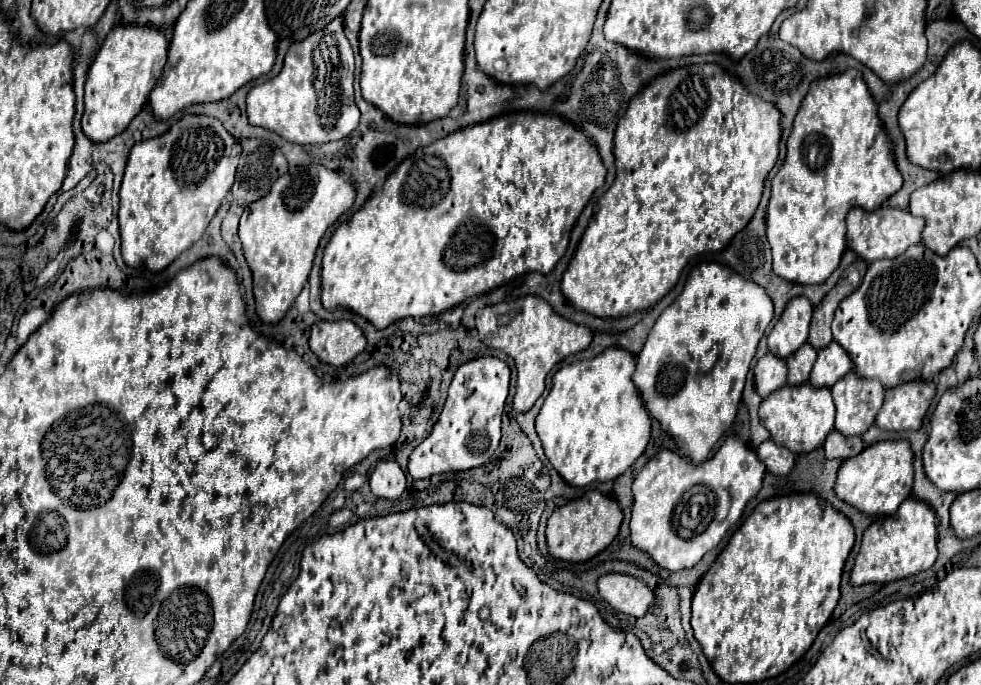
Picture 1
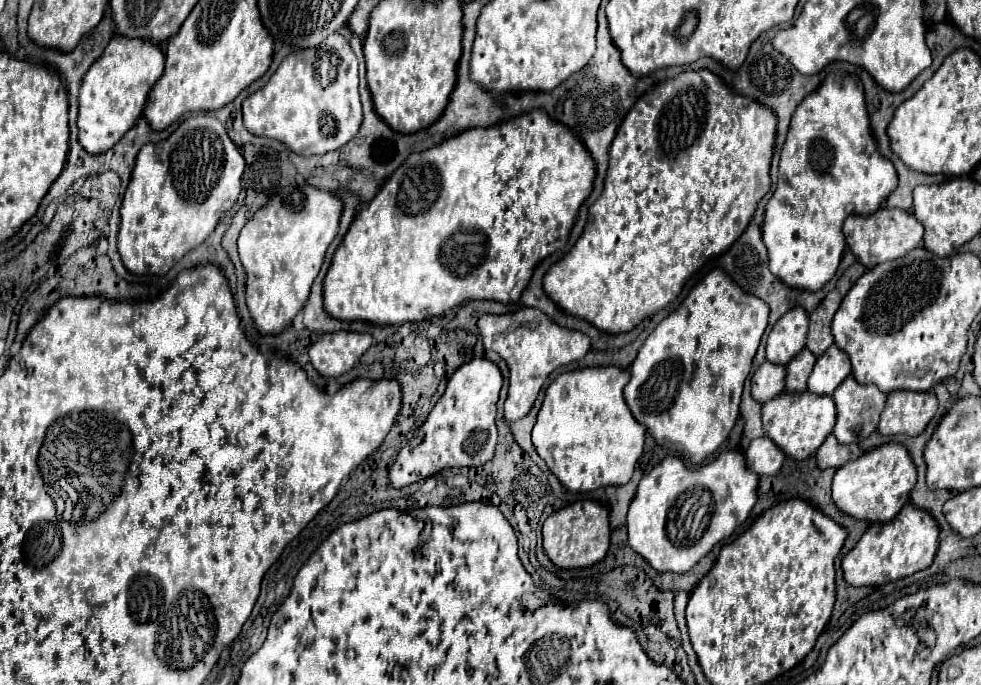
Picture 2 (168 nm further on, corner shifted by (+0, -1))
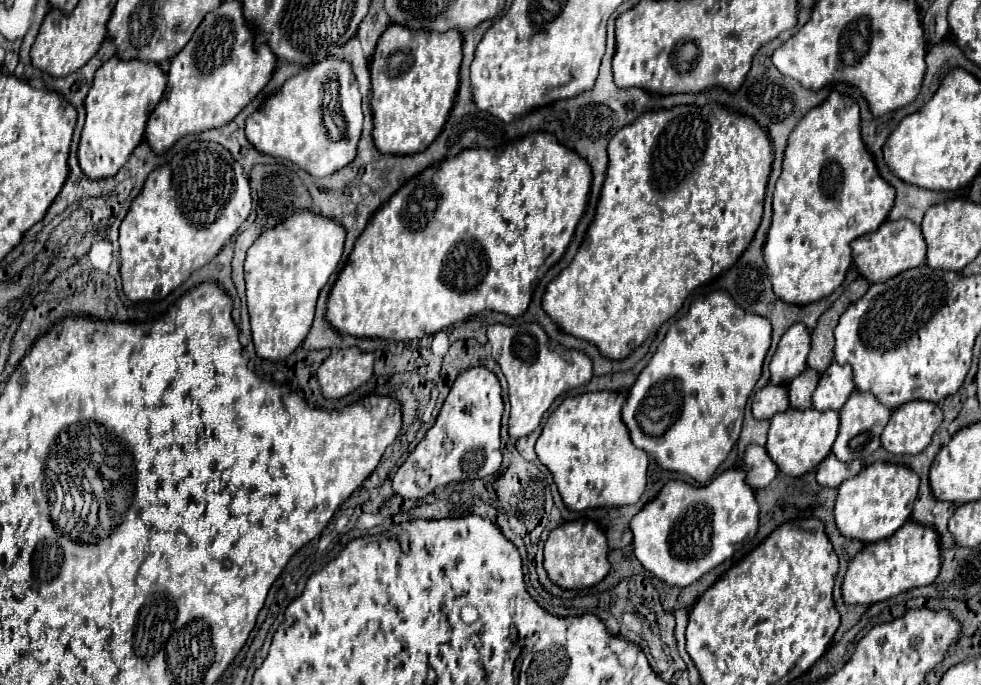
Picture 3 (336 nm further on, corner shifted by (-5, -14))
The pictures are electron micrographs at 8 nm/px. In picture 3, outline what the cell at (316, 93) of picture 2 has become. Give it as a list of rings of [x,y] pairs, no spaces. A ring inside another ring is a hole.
[[[328,58],[286,80],[264,106],[250,114],[246,118],[246,138],[258,152],[286,158],[310,176],[330,176],[348,166],[356,156],[362,132],[360,100],[362,96],[350,64]]]

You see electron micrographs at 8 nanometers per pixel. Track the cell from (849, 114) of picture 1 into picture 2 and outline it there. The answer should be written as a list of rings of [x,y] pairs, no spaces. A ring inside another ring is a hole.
[[[827,75],[827,79],[809,93],[793,113],[781,153],[777,189],[767,201],[763,243],[769,253],[771,273],[795,289],[817,291],[823,287],[835,275],[843,255],[845,237],[841,227],[845,217],[849,217],[849,203],[855,213],[871,215],[885,203],[887,195],[895,189],[895,183],[895,167],[883,159],[871,133],[861,79],[855,75]]]

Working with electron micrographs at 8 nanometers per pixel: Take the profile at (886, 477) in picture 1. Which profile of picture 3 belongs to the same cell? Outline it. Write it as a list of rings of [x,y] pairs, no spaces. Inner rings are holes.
[[[874,462],[866,466],[860,474],[848,478],[838,488],[834,508],[838,530],[848,538],[856,538],[866,544],[890,538],[910,518],[912,504],[918,496],[918,486],[920,478],[908,466],[888,462]]]

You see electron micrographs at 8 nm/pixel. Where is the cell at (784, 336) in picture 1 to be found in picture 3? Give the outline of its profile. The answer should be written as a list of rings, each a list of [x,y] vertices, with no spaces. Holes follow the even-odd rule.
[[[794,324],[782,336],[770,362],[770,384],[788,386],[806,368],[810,352],[810,334],[804,324]]]

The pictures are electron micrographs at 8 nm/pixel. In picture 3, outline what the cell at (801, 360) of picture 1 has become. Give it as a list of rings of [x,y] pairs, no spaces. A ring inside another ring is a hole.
[[[806,368],[798,378],[794,378],[788,386],[790,406],[796,410],[812,408],[812,394],[818,386],[818,380],[820,380],[820,374],[812,368]]]

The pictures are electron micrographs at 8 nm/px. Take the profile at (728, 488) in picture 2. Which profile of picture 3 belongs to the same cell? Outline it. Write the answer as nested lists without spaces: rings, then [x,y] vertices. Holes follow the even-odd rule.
[[[730,468],[718,474],[710,484],[698,488],[682,480],[670,480],[660,490],[660,494],[630,520],[630,530],[634,534],[634,554],[650,574],[664,580],[668,586],[690,586],[702,574],[728,560],[736,552],[738,542],[744,538],[754,538],[758,532],[758,512],[760,508],[754,490],[744,482],[744,470],[740,468]]]

